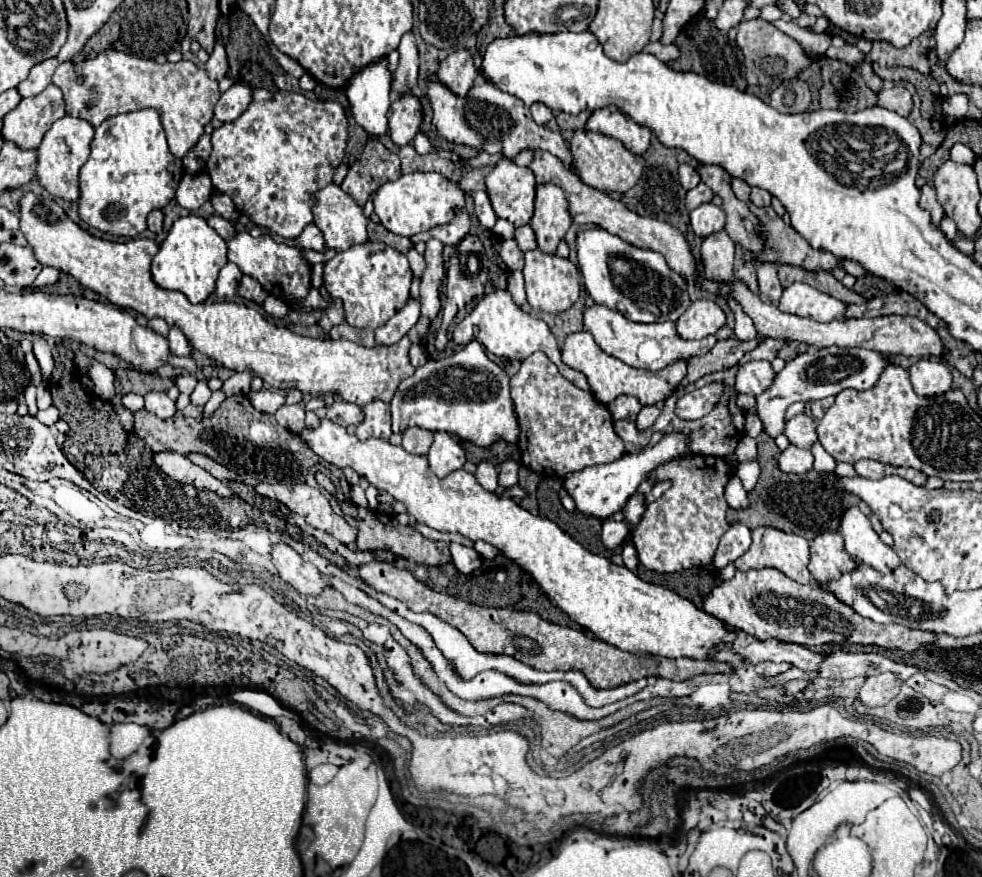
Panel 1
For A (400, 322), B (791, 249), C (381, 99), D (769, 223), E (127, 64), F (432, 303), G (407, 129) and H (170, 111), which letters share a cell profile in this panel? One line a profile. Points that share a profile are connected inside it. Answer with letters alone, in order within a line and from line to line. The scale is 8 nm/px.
A
B D
C
E H
F
G

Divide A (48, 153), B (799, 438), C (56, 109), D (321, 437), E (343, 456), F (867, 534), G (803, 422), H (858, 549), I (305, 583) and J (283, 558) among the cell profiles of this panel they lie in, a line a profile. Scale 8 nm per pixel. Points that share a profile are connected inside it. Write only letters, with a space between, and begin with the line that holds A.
A
B G
C
D E
F H
I J

